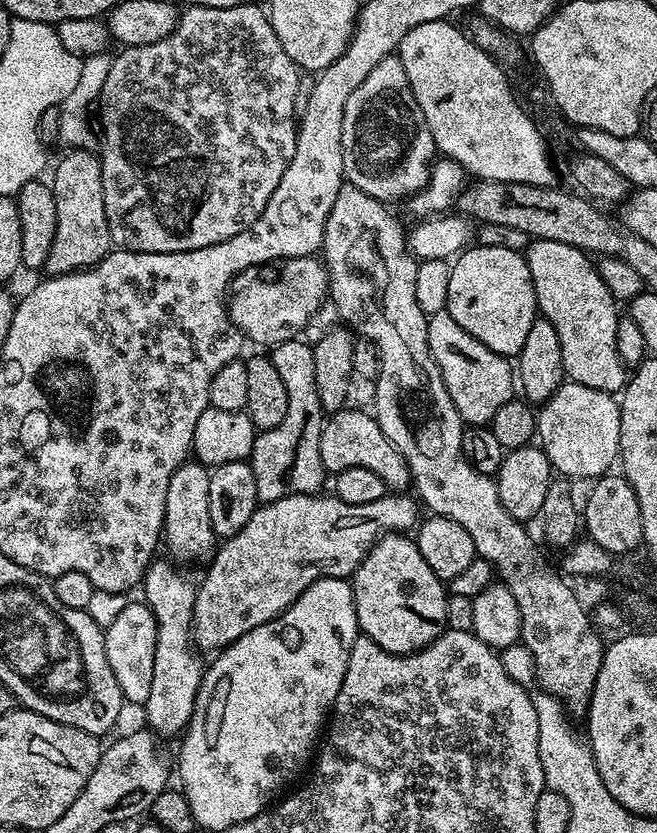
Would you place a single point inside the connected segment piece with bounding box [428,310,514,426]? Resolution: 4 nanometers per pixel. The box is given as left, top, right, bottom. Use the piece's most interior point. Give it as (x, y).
(479, 381)

